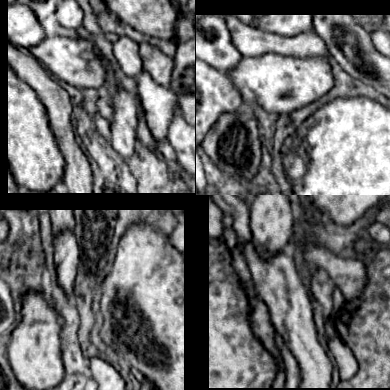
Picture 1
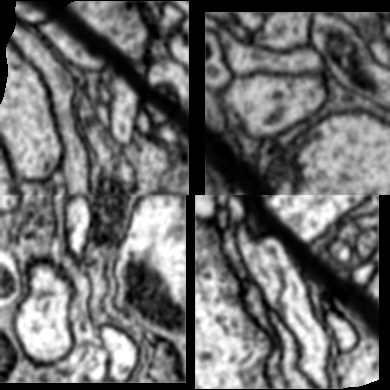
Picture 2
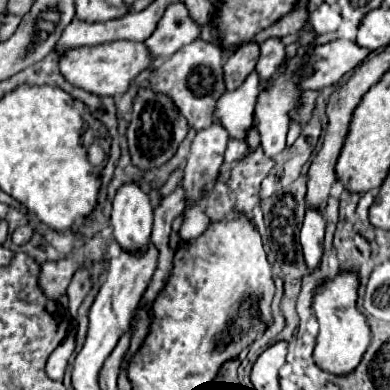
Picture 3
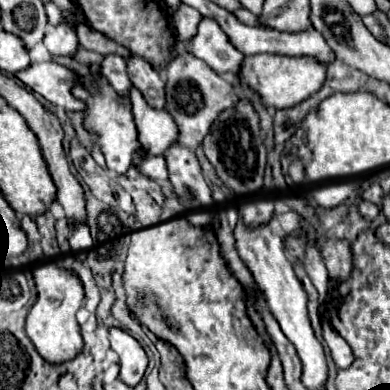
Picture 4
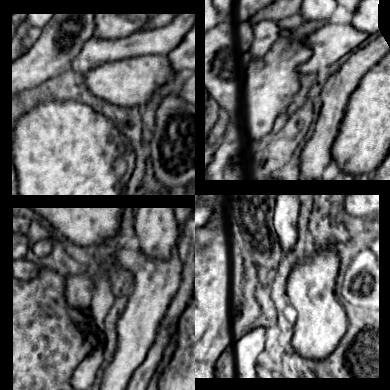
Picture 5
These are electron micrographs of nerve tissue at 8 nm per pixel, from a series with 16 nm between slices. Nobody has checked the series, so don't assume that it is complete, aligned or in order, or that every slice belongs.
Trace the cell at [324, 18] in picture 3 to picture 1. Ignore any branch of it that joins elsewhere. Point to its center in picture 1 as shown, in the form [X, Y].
[69, 15]

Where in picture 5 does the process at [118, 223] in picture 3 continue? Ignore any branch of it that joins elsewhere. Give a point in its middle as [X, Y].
[156, 228]

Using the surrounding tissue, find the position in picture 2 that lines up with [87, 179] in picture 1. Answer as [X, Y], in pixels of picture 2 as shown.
[85, 168]

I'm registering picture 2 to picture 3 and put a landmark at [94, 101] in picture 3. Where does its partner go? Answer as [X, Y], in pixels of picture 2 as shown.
[282, 139]

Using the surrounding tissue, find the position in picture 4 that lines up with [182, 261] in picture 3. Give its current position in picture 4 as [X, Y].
[209, 246]

